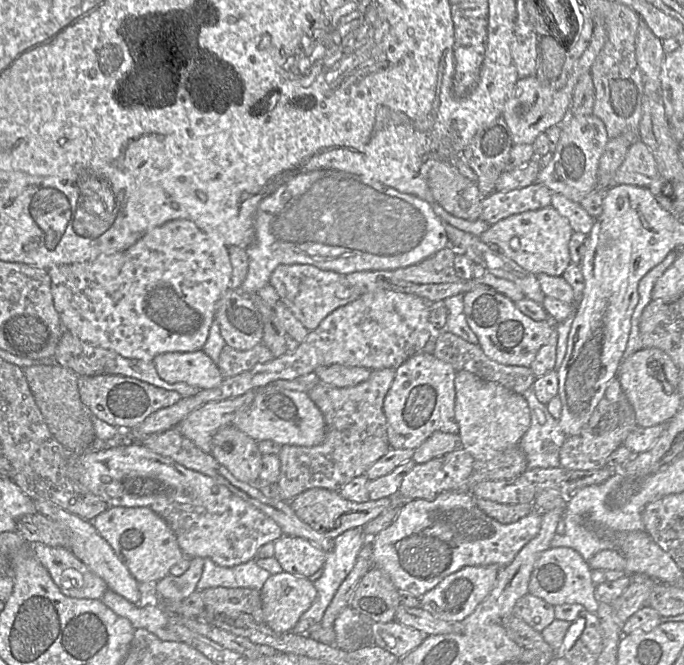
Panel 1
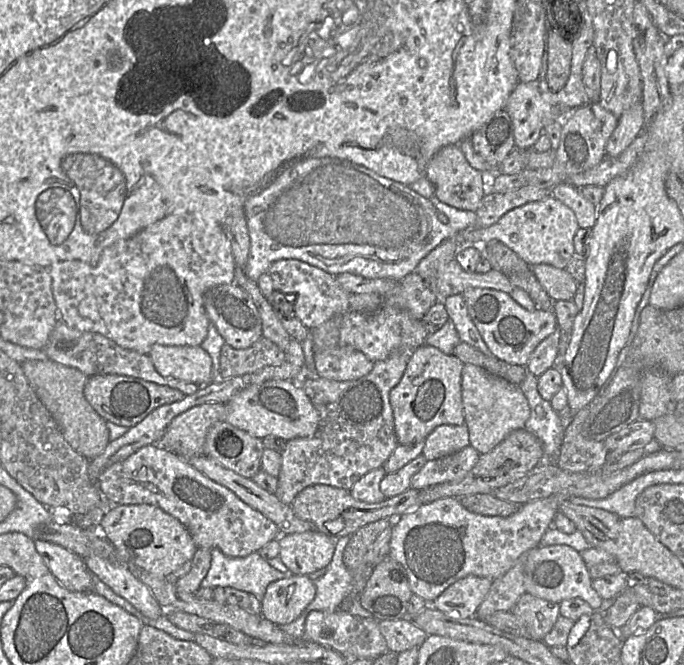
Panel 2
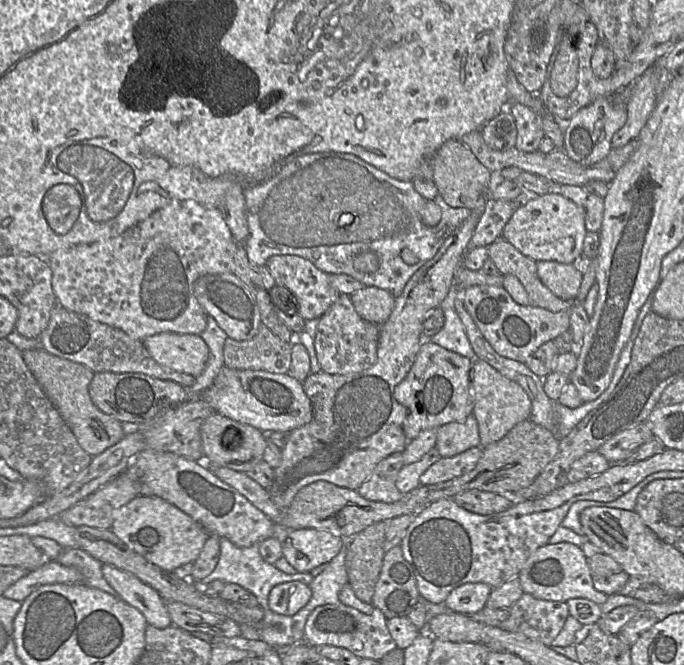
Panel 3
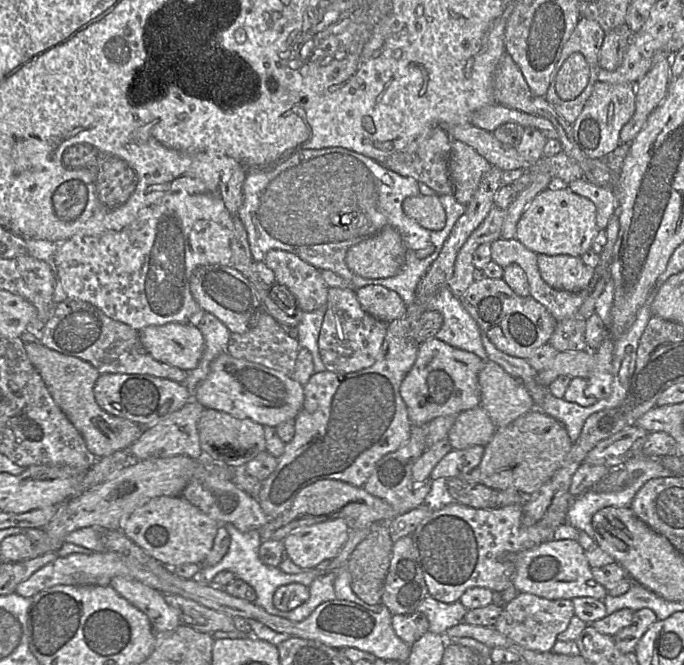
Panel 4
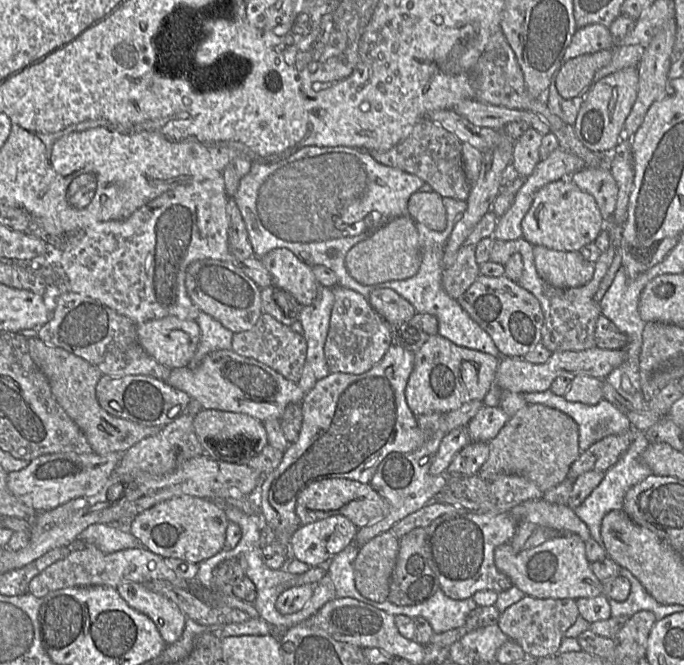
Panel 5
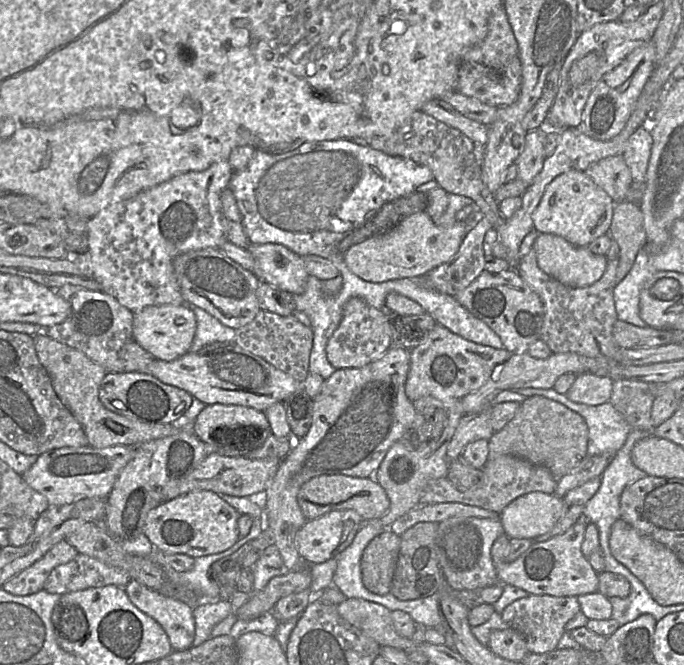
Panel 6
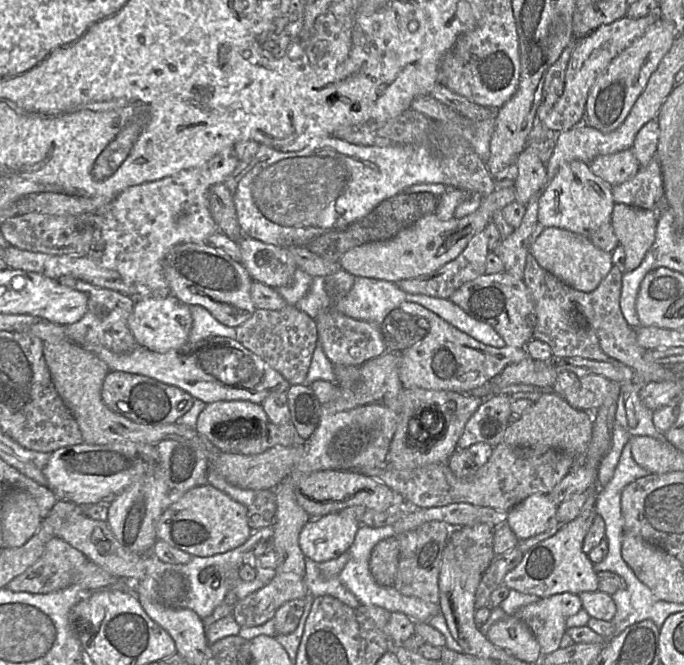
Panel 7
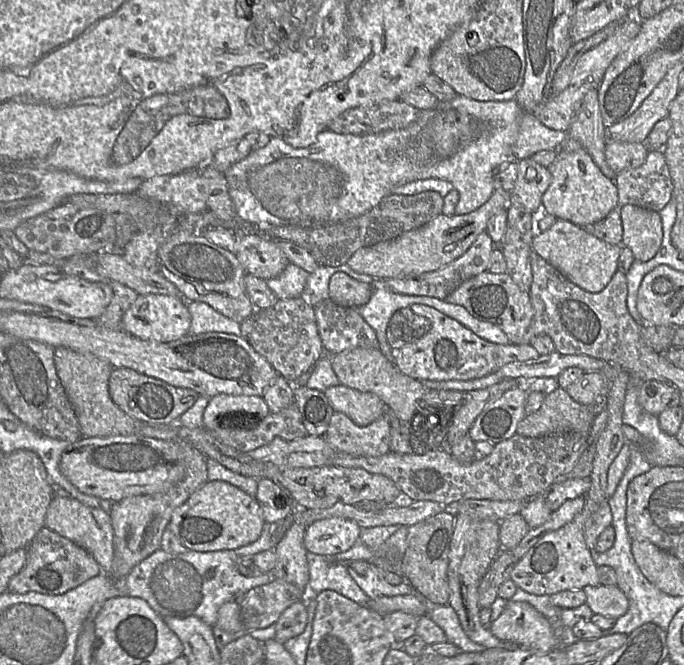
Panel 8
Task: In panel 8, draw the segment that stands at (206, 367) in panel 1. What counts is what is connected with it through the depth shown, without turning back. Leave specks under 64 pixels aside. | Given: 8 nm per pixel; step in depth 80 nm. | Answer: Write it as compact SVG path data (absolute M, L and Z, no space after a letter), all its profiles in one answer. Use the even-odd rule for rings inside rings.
M148 294L139 296L122 317L121 327L142 340L167 343L186 335L190 329L191 315L186 300L181 296Z

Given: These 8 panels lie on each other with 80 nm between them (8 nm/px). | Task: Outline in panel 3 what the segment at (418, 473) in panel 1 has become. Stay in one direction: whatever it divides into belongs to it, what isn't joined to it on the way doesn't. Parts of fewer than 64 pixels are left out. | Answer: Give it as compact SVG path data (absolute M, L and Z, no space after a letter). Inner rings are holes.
M481 446L444 457L432 464L421 476L420 485L435 485L471 472L483 454Z

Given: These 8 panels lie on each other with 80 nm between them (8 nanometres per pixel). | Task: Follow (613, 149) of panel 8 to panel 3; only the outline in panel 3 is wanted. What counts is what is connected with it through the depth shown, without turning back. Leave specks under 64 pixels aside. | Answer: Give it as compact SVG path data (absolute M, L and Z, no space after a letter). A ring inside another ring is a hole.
M569 184L557 185L557 191L585 209L585 227L587 231L599 232L604 212L604 198L589 193L583 186Z

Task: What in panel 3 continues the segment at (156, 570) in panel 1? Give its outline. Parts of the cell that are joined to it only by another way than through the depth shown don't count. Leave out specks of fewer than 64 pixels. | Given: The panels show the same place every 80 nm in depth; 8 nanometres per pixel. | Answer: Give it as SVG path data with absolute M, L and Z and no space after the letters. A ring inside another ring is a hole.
M138 496L115 511L110 530L129 548L159 568L174 572L199 556L210 533L189 515L159 497Z

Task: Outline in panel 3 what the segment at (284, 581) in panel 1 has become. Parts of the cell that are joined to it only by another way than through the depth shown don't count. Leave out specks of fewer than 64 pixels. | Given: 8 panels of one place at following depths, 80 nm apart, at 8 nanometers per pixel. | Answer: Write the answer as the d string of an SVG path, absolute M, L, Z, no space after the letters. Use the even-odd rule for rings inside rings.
M291 581L274 586L268 597L269 608L280 615L292 616L311 599L309 585L301 581Z

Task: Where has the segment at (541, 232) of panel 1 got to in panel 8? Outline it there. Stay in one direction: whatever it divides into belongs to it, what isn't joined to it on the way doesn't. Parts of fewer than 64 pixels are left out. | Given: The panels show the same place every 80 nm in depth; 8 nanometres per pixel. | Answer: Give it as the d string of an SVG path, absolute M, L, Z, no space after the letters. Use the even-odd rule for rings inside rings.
M583 147L558 150L550 172L551 183L542 196L541 211L553 215L557 220L585 227L604 219L619 206L614 180L601 172Z

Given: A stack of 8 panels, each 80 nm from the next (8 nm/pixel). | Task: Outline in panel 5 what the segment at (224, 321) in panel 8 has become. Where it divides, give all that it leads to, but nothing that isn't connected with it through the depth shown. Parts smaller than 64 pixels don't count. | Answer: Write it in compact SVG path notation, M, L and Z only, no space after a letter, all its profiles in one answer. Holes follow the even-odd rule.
M203 311L199 312L196 322L199 325L201 336L198 348L187 365L190 368L197 367L203 358L213 351L231 349L234 335L231 330Z

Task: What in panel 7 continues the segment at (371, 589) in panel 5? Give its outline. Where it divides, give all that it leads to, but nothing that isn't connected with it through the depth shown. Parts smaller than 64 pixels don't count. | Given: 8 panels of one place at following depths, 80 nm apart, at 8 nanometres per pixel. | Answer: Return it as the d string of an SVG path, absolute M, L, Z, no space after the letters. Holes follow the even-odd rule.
M398 535L379 541L371 551L369 570L379 586L393 586L400 555Z

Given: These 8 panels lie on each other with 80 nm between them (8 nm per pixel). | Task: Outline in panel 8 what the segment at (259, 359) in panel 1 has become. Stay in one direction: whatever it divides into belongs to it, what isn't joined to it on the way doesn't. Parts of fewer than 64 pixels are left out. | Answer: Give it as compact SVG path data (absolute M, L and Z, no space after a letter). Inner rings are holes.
M298 298L280 300L265 310L256 310L241 323L241 337L266 359L278 375L294 383L301 375L310 371L325 354L318 332L315 307Z

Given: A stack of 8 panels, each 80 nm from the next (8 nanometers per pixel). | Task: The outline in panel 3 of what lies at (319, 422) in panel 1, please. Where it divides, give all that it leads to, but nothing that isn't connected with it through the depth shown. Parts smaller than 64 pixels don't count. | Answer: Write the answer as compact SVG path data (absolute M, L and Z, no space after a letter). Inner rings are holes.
M223 366L200 398L213 408L214 413L248 424L262 432L291 432L312 419L311 402L302 383L289 374L236 370Z

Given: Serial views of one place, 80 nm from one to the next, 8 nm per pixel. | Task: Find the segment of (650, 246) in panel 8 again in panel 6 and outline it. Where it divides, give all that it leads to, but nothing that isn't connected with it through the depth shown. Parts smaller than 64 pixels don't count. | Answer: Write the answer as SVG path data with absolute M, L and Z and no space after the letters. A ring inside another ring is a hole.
M627 201L615 203L608 234L620 248L615 277L618 283L628 274L637 254L647 243L639 205Z

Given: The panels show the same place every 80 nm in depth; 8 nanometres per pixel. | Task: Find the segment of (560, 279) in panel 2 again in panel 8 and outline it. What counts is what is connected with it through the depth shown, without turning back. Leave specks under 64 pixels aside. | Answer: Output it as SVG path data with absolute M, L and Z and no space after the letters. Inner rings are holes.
M557 220L548 230L534 236L531 245L534 252L569 281L590 293L602 291L610 282L618 270L622 247L623 245L608 244L586 232L583 227L565 220Z

